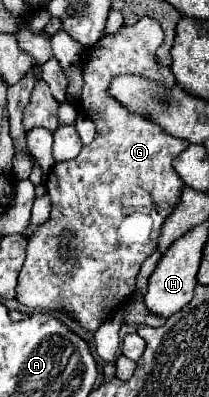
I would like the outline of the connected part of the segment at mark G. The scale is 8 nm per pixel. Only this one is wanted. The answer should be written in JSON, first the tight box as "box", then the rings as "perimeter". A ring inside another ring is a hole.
{"box":[16,18,190,332],"perimeter":[[[142,18],[132,26],[124,24],[116,34],[104,34],[94,46],[86,50],[86,54],[82,54],[78,68],[82,72],[84,86],[76,96],[76,104],[80,112],[94,122],[96,138],[88,146],[82,146],[82,152],[76,158],[66,160],[62,164],[54,164],[52,172],[48,174],[46,190],[52,200],[52,214],[28,238],[26,262],[18,276],[16,300],[20,304],[42,310],[64,308],[82,324],[82,328],[92,332],[96,332],[100,324],[106,322],[106,318],[134,294],[140,266],[156,250],[160,228],[180,202],[184,188],[184,182],[174,170],[172,162],[190,146],[190,142],[168,134],[166,130],[162,130],[162,126],[158,126],[150,118],[138,112],[130,112],[130,108],[122,106],[110,94],[110,82],[118,74],[134,74],[146,78],[144,74],[156,70],[162,72],[162,78],[148,78],[150,82],[156,82],[158,86],[166,88],[176,84],[172,68],[164,66],[156,58],[156,50],[162,44],[162,40],[164,40],[162,26],[154,18]],[[66,228],[74,232],[74,240],[70,242],[74,258],[62,262],[56,256],[56,248],[60,244],[60,234]]]}

